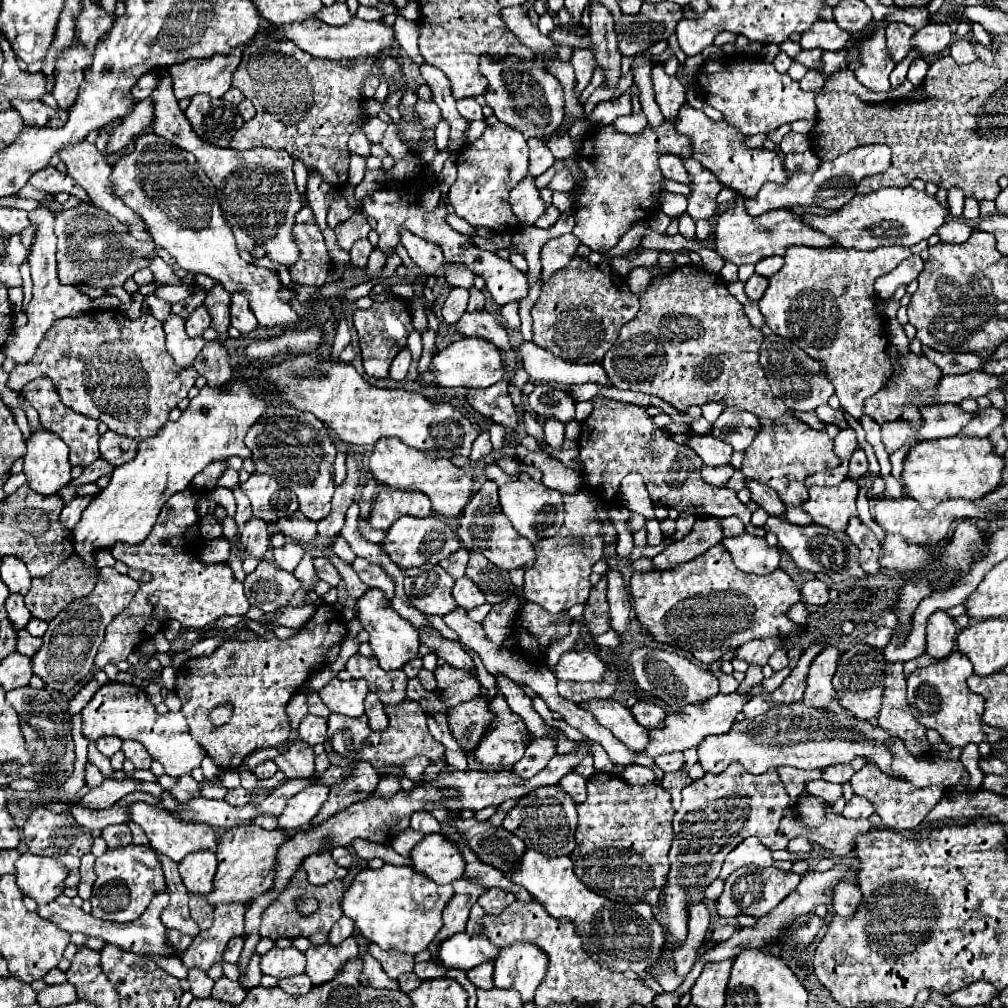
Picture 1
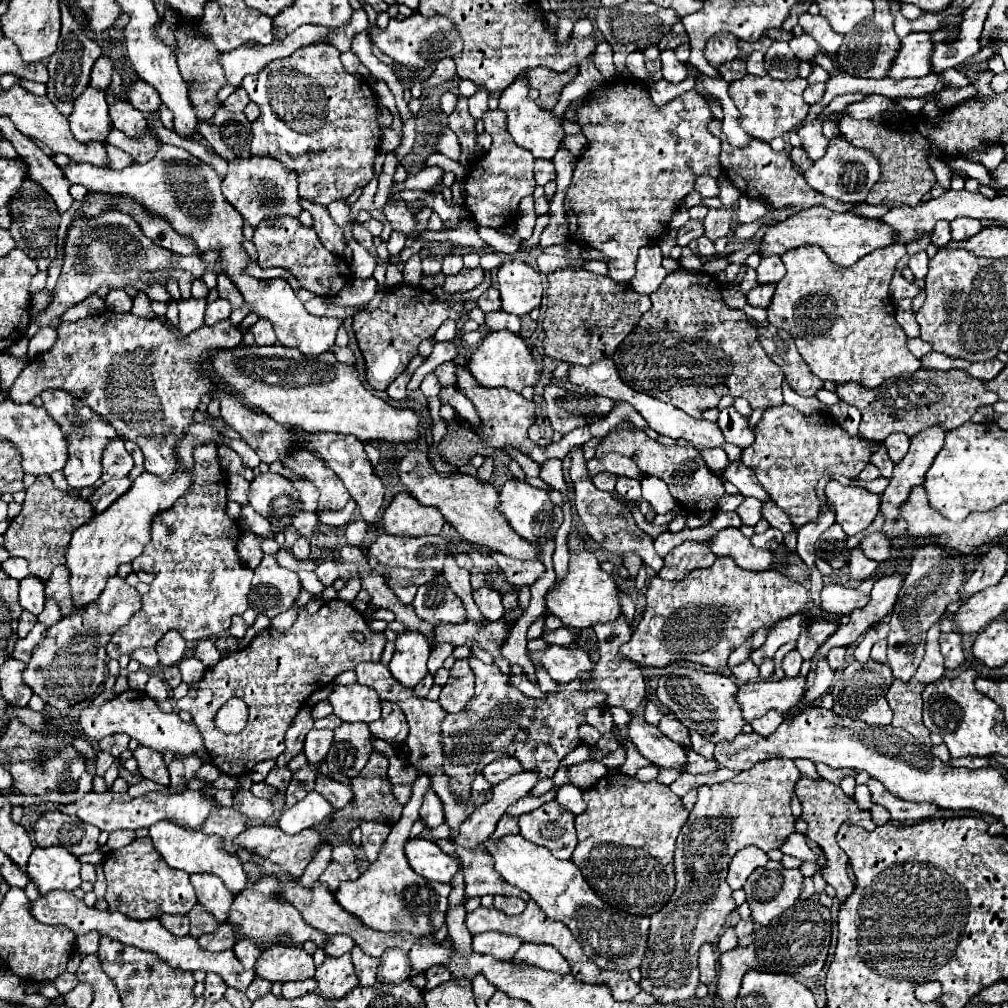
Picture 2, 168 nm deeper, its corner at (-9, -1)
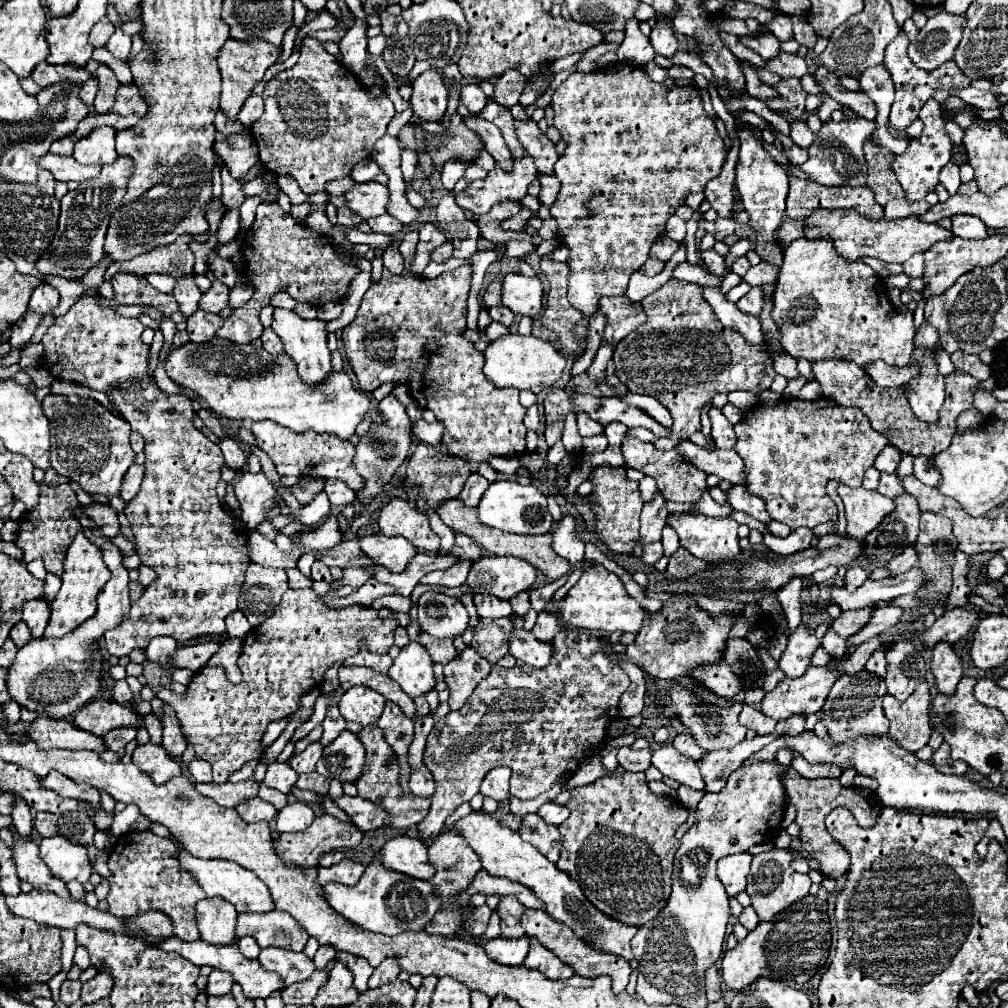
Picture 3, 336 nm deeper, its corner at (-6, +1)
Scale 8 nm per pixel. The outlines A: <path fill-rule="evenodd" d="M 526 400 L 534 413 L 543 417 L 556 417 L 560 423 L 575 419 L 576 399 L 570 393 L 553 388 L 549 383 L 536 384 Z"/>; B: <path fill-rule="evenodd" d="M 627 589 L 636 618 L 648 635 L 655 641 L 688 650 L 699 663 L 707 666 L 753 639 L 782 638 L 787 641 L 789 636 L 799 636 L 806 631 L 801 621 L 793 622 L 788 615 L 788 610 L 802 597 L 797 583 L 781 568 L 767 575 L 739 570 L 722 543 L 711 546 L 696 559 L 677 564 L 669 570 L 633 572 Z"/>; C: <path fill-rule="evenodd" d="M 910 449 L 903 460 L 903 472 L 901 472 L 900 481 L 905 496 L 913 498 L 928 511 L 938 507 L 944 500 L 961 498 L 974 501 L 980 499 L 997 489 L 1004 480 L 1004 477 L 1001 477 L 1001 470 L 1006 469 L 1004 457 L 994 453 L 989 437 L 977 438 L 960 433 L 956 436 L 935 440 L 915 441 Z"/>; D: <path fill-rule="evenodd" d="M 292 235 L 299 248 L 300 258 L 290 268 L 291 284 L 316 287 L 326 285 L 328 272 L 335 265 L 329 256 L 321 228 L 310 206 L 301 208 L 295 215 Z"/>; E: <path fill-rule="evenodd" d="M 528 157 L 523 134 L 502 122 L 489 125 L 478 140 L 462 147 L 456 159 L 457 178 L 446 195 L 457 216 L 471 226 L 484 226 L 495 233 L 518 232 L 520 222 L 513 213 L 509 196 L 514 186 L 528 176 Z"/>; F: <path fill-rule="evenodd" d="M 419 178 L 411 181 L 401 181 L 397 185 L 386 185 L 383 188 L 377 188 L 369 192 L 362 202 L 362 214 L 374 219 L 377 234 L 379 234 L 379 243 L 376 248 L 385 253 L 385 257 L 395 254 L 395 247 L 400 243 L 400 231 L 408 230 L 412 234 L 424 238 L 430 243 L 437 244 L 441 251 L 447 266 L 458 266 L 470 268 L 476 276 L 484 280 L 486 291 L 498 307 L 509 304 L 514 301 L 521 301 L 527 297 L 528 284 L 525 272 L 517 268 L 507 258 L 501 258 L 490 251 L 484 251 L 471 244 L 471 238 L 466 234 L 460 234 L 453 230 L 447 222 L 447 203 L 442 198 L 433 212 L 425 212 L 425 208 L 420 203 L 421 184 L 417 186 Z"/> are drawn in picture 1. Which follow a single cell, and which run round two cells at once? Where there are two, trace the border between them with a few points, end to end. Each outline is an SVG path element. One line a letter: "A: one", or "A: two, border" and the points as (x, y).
A: one
B: one
C: one
D: one
E: one
F: one

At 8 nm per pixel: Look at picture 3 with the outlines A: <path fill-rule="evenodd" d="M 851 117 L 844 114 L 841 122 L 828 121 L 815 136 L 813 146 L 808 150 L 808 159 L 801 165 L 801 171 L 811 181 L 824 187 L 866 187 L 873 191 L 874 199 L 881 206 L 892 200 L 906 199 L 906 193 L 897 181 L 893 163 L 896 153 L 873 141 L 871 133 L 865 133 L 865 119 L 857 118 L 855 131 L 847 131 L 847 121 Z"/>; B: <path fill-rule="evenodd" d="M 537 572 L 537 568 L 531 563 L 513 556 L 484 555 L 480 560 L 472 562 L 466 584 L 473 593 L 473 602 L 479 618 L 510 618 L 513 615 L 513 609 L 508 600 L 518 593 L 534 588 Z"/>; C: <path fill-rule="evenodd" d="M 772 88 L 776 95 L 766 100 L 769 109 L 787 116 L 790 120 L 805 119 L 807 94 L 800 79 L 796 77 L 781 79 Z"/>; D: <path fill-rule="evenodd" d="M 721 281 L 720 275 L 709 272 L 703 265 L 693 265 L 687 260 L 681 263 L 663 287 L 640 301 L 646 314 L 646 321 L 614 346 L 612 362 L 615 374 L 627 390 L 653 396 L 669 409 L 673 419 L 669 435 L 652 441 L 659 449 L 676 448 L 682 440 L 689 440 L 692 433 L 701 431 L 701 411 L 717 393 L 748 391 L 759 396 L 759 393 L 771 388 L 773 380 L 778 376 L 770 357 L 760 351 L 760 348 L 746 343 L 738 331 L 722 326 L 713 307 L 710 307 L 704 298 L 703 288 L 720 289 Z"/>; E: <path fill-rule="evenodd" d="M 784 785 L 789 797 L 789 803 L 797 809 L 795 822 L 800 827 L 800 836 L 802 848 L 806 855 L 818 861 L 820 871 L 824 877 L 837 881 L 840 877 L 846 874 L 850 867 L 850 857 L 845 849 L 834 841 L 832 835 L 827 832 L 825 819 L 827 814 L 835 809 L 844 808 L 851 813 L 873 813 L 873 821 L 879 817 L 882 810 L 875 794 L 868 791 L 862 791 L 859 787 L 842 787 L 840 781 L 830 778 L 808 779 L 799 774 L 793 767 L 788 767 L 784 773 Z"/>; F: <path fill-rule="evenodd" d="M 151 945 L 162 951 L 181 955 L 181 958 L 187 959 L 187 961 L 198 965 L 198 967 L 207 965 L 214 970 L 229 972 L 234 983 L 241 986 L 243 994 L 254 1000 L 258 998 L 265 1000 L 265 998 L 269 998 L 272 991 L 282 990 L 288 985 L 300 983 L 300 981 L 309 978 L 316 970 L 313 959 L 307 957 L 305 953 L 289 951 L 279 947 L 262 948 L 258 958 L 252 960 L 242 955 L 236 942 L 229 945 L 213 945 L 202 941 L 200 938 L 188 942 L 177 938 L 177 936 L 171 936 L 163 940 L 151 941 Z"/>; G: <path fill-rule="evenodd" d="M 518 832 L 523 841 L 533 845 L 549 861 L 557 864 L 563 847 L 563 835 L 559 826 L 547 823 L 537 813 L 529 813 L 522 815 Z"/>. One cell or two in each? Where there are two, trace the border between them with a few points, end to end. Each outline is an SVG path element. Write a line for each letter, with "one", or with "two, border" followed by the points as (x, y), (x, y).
A: two, border (869, 137), (863, 142), (863, 154), (867, 164), (867, 185)
B: two, border (473, 594), (475, 592), (492, 594), (507, 600)
C: one
D: two, border (672, 278), (676, 277), (689, 282), (695, 282), (703, 287)
E: one
F: two, border (256, 959), (264, 968), (274, 973), (284, 986)
G: one

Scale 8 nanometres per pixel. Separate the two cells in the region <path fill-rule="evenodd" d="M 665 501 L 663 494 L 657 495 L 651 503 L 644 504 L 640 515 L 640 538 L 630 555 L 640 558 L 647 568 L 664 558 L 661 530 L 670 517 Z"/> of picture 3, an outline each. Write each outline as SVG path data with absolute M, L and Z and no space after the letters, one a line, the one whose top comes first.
M660 494L651 503L644 504L640 515L640 538L630 553L633 557L642 557L645 547L650 543L661 541L661 530L670 517L665 501L663 494Z
M656 541L656 543L650 543L645 547L644 553L640 559L644 562L647 568L651 568L658 559L664 558L664 548L661 541Z

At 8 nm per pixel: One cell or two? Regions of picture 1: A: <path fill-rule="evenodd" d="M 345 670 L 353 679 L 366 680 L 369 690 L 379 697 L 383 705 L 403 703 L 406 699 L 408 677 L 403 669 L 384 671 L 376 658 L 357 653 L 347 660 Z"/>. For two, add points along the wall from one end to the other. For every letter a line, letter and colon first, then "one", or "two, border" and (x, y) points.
A: one

